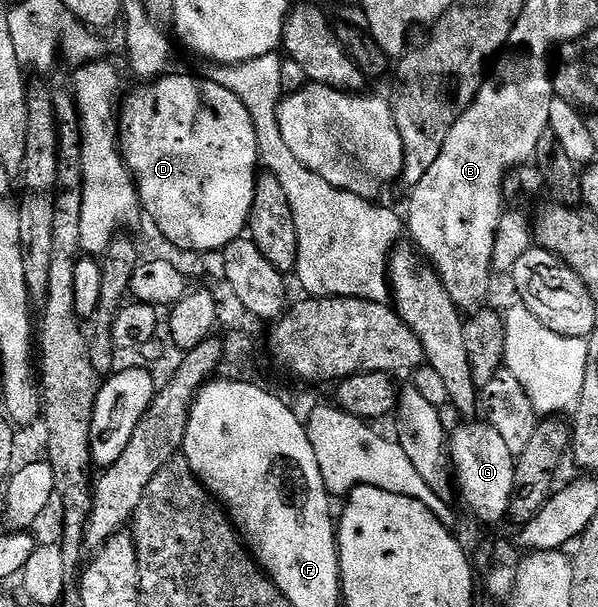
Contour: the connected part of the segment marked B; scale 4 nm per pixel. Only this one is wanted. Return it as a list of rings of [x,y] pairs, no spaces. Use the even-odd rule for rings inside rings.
[[[504,64],[500,69],[491,73],[490,79],[480,87],[480,93],[476,96],[476,100],[465,112],[460,115],[458,122],[454,122],[454,126],[450,130],[450,134],[446,134],[446,142],[442,146],[442,154],[438,154],[434,166],[430,166],[430,170],[426,170],[426,174],[422,174],[422,182],[411,185],[410,192],[412,197],[408,200],[408,214],[406,212],[406,232],[410,237],[411,243],[414,245],[421,257],[440,275],[442,286],[446,288],[446,294],[450,296],[456,307],[461,310],[476,310],[481,307],[480,304],[488,296],[488,287],[494,279],[494,271],[492,259],[494,258],[496,231],[499,228],[500,219],[503,218],[506,211],[506,203],[503,198],[503,180],[508,172],[519,169],[526,162],[529,163],[535,154],[535,147],[538,146],[538,140],[542,134],[549,131],[548,123],[550,122],[550,102],[554,98],[552,90],[552,72],[544,64]]]

